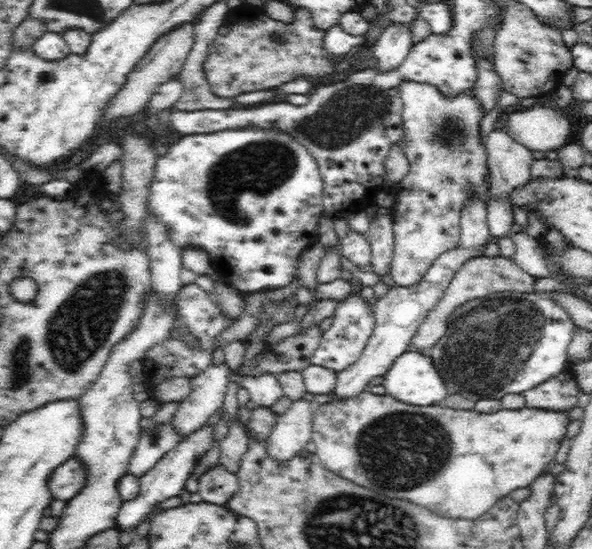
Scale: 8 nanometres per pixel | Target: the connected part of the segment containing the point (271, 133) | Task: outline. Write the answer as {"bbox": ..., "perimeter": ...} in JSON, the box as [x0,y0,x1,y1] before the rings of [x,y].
{"bbox":[146,128,325,293],"perimeter":[[[230,128],[220,132],[196,133],[182,136],[177,142],[168,145],[168,152],[158,158],[154,165],[155,174],[150,184],[150,195],[146,208],[148,215],[155,216],[159,222],[163,222],[169,228],[170,241],[174,241],[178,247],[198,247],[206,251],[213,261],[215,270],[218,270],[221,279],[227,286],[236,288],[242,293],[258,293],[261,291],[284,290],[294,280],[298,272],[299,258],[302,252],[318,242],[318,224],[325,216],[323,213],[324,181],[320,175],[316,160],[304,147],[287,132],[266,128]]]}

